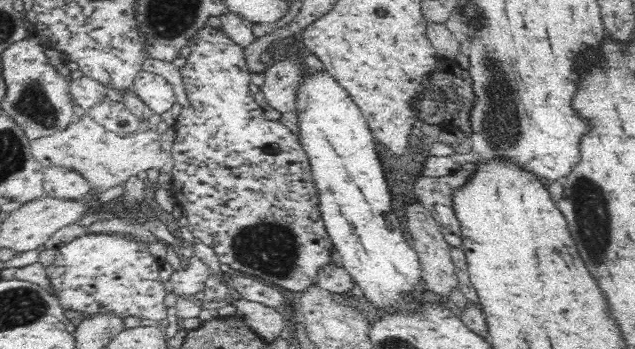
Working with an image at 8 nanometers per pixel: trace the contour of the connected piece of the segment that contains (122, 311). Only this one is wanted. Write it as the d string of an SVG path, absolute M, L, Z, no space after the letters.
M101 230L98 233L84 234L57 248L53 260L47 264L46 271L52 293L64 307L63 310L71 309L89 314L115 313L122 318L133 315L154 321L168 319L171 311L164 306L167 291L160 280L160 261L152 255L148 247L148 243L141 241L133 233Z

